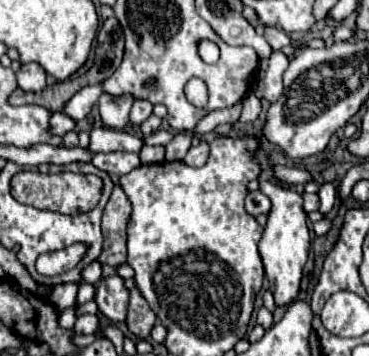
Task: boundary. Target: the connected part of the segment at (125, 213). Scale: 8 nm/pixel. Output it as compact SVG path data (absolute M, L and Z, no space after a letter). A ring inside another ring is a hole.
M115 186L113 194L105 206L103 212L103 250L101 256L97 258L97 262L101 264L109 264L109 266L121 266L127 262L127 234L125 234L125 226L131 214L131 204L125 196L125 192Z

